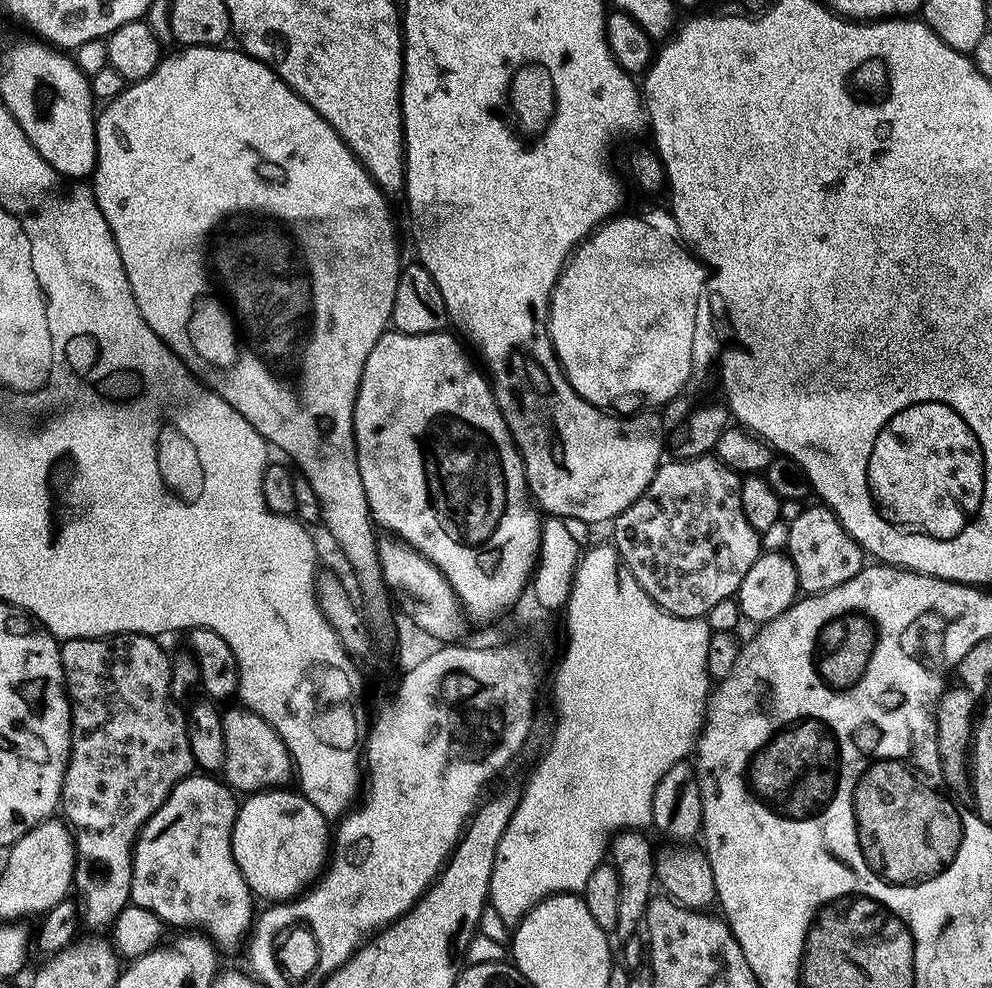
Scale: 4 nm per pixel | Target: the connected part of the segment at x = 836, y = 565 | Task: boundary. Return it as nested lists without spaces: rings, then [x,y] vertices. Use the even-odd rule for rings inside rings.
[[[815,503],[809,508],[808,505],[801,507],[798,518],[788,525],[790,542],[786,554],[792,559],[799,591],[804,594],[819,594],[834,586],[842,586],[842,582],[850,582],[850,578],[866,566],[866,553],[860,543],[840,525],[840,520],[827,504]]]

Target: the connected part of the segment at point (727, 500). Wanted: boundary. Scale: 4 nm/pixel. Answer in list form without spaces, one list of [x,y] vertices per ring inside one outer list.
[[[715,454],[695,456],[689,460],[672,458],[669,464],[667,464],[667,462],[660,464],[647,490],[645,490],[621,516],[616,517],[614,521],[614,527],[616,527],[616,529],[613,530],[613,538],[611,537],[611,539],[614,541],[614,547],[619,559],[622,561],[623,567],[630,573],[635,587],[637,584],[637,586],[645,592],[641,593],[643,593],[651,603],[656,604],[659,608],[663,608],[664,611],[670,613],[671,616],[681,616],[687,620],[707,617],[708,611],[714,606],[718,606],[718,602],[735,597],[737,593],[739,593],[742,578],[746,578],[750,566],[754,566],[754,562],[761,556],[760,533],[754,530],[754,526],[750,526],[750,522],[746,522],[746,514],[742,510],[740,482],[741,477],[726,464],[721,463],[719,457]]]

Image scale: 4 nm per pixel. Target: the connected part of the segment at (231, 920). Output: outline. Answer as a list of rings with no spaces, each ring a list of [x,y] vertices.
[[[212,774],[185,775],[177,779],[164,805],[144,823],[132,850],[131,903],[150,910],[165,925],[193,924],[217,949],[236,948],[245,943],[254,924],[254,893],[232,853],[232,831],[238,811],[237,793]]]

